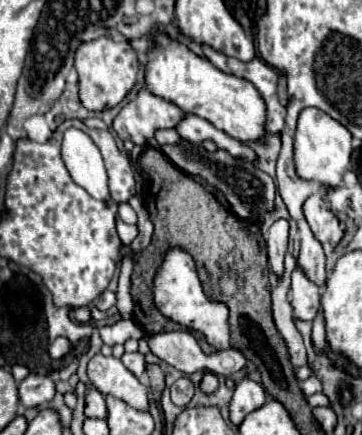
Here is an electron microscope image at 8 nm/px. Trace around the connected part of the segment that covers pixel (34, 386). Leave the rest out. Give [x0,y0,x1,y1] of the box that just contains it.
[19,373,55,409]

